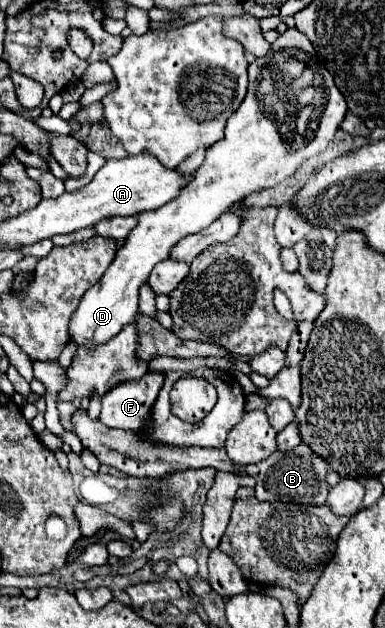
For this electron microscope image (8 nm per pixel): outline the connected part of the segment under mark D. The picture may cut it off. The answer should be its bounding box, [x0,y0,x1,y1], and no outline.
[69,28,347,350]

